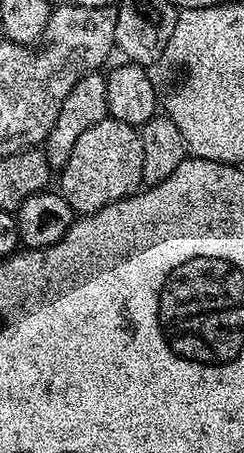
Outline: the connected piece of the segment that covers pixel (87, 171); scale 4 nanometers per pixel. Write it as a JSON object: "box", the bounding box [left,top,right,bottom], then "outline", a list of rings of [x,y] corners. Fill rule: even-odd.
{"box":[58,116,144,215],"outline":[[[109,116],[94,123],[94,127],[78,135],[78,143],[74,143],[74,151],[70,151],[70,159],[66,159],[58,177],[58,191],[76,215],[94,213],[123,197],[131,197],[144,185],[142,139],[137,126],[127,125]]]}

